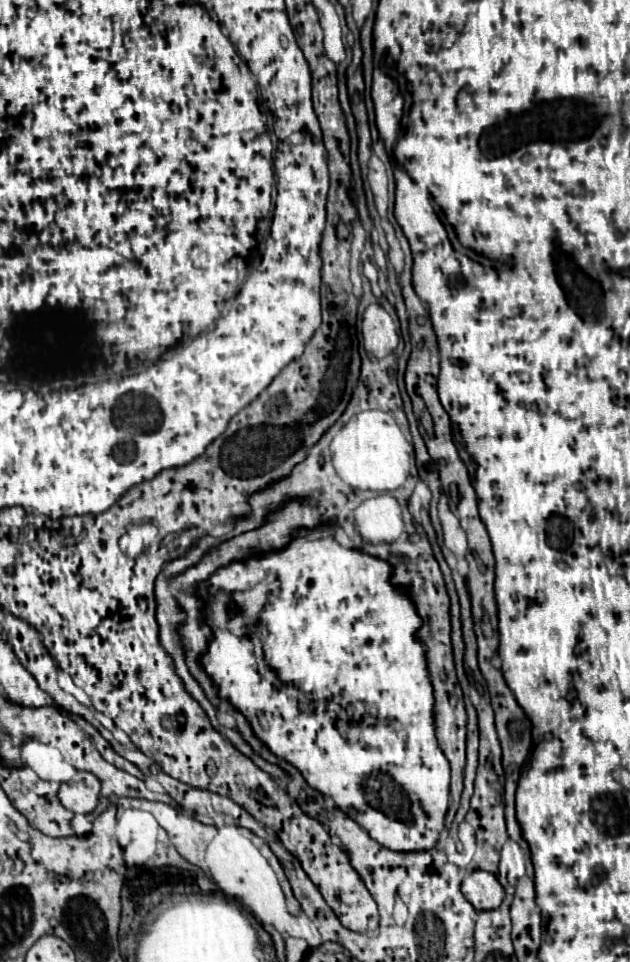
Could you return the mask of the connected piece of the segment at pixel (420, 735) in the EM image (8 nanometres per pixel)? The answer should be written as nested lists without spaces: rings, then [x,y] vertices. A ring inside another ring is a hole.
[[[326,522],[312,530],[298,528],[292,540],[280,550],[232,560],[218,568],[208,580],[196,584],[196,594],[206,588],[210,597],[220,592],[248,590],[270,574],[276,576],[282,590],[280,596],[274,598],[274,644],[266,644],[264,656],[270,675],[260,674],[252,648],[253,636],[262,639],[254,630],[258,616],[244,636],[236,636],[230,630],[212,630],[208,648],[200,654],[204,672],[214,682],[218,696],[246,716],[256,738],[260,738],[272,754],[298,768],[314,790],[330,796],[336,806],[358,822],[378,844],[398,852],[430,850],[444,828],[450,796],[450,762],[436,738],[434,688],[428,672],[426,646],[418,638],[424,622],[408,588],[392,584],[394,568],[388,560],[370,556],[358,548],[340,546],[336,540],[336,524]],[[342,714],[358,721],[342,719]],[[334,720],[339,732],[334,728]]]

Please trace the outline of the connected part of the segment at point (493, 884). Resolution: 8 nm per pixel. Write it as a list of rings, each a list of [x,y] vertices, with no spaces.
[[[474,870],[464,878],[462,894],[478,912],[482,912],[482,910],[494,910],[502,904],[504,888],[500,886],[494,874]]]

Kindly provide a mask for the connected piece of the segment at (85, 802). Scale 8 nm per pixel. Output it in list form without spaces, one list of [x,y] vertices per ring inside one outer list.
[[[76,772],[68,782],[60,784],[58,798],[70,812],[88,814],[96,808],[100,798],[100,782],[90,772]]]

